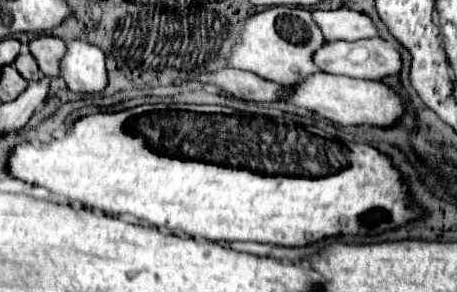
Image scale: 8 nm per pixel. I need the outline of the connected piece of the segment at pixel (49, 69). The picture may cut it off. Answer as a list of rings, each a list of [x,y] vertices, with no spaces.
[[[39,37],[39,39],[29,43],[29,51],[35,55],[43,75],[59,77],[61,59],[67,53],[65,43],[61,39],[57,39],[57,37]]]

